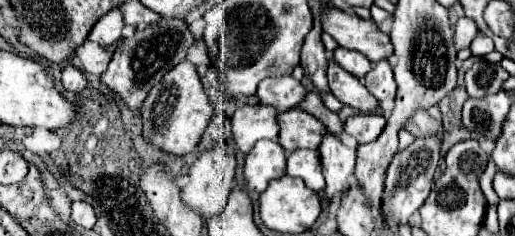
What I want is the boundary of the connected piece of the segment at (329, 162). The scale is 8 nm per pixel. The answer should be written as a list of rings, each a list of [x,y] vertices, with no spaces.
[[[326,133],[320,147],[320,157],[322,157],[322,167],[324,167],[324,177],[326,177],[326,197],[332,199],[336,193],[342,193],[350,187],[348,177],[354,173],[354,163],[356,163],[356,151],[346,147],[340,137]]]

